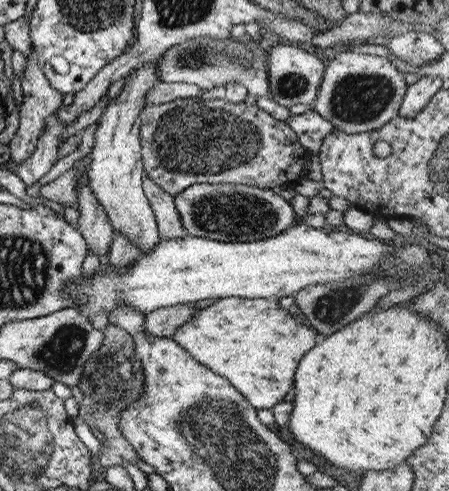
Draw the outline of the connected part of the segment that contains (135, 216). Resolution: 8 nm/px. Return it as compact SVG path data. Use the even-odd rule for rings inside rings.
M158 60L148 62L144 66L136 66L136 70L132 70L132 74L126 76L123 90L115 99L111 100L98 120L94 133L94 147L91 151L91 163L89 172L87 172L89 188L104 212L108 214L107 218L112 229L115 233L121 233L135 248L140 250L141 254L152 252L161 242L154 213L143 192L143 149L142 142L140 142L140 111L146 107L148 91L156 85L156 82L159 82L156 69L158 69Z

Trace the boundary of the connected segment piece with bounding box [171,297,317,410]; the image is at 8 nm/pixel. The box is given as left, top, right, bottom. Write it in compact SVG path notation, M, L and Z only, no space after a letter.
M229 297L218 299L214 304L198 310L197 316L176 328L171 336L186 349L198 362L208 366L212 372L224 376L232 383L257 410L273 408L284 401L284 396L294 386L298 363L308 350L316 344L317 330L307 322L300 323L289 310L282 310L278 299Z

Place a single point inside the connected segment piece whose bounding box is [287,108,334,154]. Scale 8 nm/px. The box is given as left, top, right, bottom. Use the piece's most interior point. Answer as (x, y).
(310, 128)

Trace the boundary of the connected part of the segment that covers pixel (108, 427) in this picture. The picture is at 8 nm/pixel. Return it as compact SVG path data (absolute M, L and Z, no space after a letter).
M108 323L103 331L104 340L100 348L92 353L80 377L79 388L84 395L79 403L78 417L97 433L104 449L100 454L100 466L124 466L124 460L136 464L141 457L118 429L120 412L138 402L144 394L144 369L134 353L133 336L114 323Z

